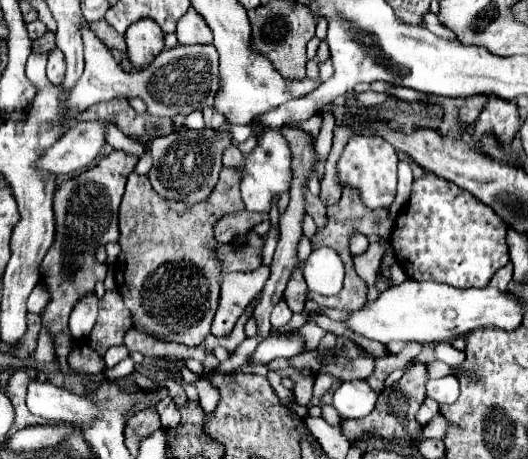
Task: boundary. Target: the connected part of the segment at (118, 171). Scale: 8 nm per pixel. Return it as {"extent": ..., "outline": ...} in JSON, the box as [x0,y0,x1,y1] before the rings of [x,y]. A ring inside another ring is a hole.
{"extent":[40,150,138,340],"outline":[[[112,150],[108,156],[104,156],[94,168],[82,172],[80,176],[74,176],[74,178],[68,178],[64,180],[58,188],[56,188],[56,194],[54,194],[54,216],[56,216],[56,238],[54,238],[54,244],[50,246],[48,254],[44,256],[42,260],[42,266],[40,266],[40,282],[48,288],[48,294],[50,294],[50,302],[46,304],[46,308],[42,310],[42,322],[44,322],[44,328],[50,330],[52,334],[52,340],[56,338],[56,334],[64,332],[64,334],[70,334],[68,330],[68,318],[70,318],[70,312],[74,310],[76,302],[88,294],[94,292],[96,288],[96,282],[104,282],[106,278],[106,270],[108,266],[98,262],[96,260],[96,250],[100,246],[106,246],[108,242],[118,242],[120,238],[120,228],[118,228],[118,212],[120,212],[120,198],[124,194],[124,182],[128,178],[128,174],[134,170],[138,158],[134,156],[128,156],[120,150]]]}

